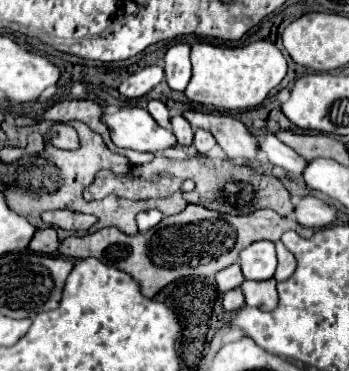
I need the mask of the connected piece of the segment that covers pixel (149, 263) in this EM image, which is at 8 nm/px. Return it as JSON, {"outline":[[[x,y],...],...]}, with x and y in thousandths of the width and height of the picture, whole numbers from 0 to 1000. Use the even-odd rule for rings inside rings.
{"outline":[[[539,550],[527,571],[504,582],[476,582],[447,615],[424,625],[395,625],[367,636],[338,615],[292,615],[246,636],[201,636],[166,647],[155,615],[103,620],[103,636],[86,652],[86,674],[109,685],[172,685],[189,695],[281,695],[287,706],[344,722],[390,749],[407,771],[407,792],[441,803],[481,765],[527,744],[619,744],[630,728],[682,706],[688,679],[739,647],[797,652],[802,636],[825,620],[854,625],[871,642],[888,642],[900,620],[860,609],[848,593],[814,588],[779,566],[734,566],[711,582],[659,582],[579,561],[573,550]]]}

